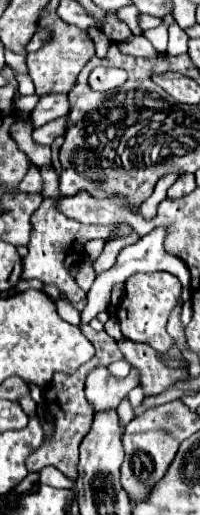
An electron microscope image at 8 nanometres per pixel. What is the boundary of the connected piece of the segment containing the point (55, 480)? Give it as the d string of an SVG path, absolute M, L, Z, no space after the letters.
M48 467L40 471L40 481L44 485L52 485L52 487L64 487L64 489L72 489L74 481L68 479L64 473L60 473L56 467Z

